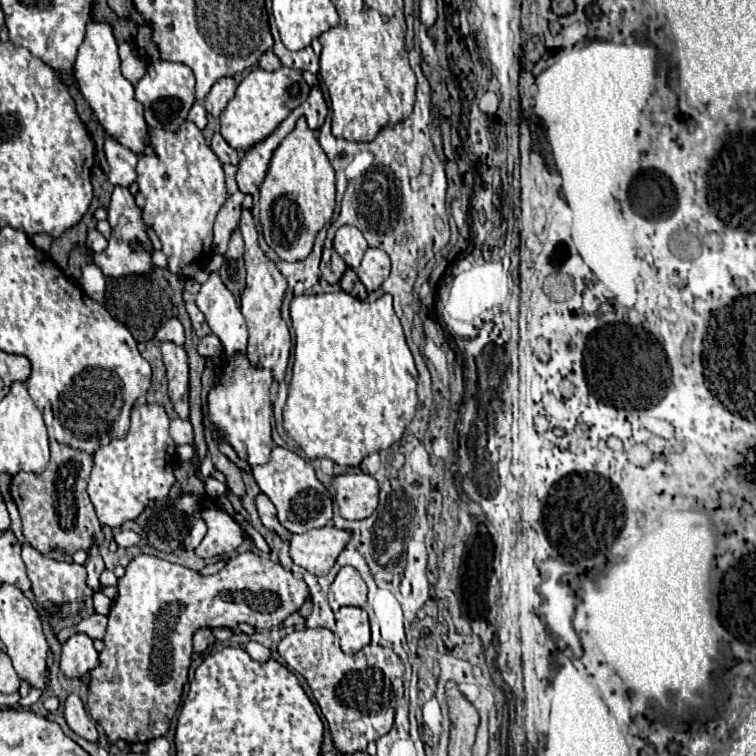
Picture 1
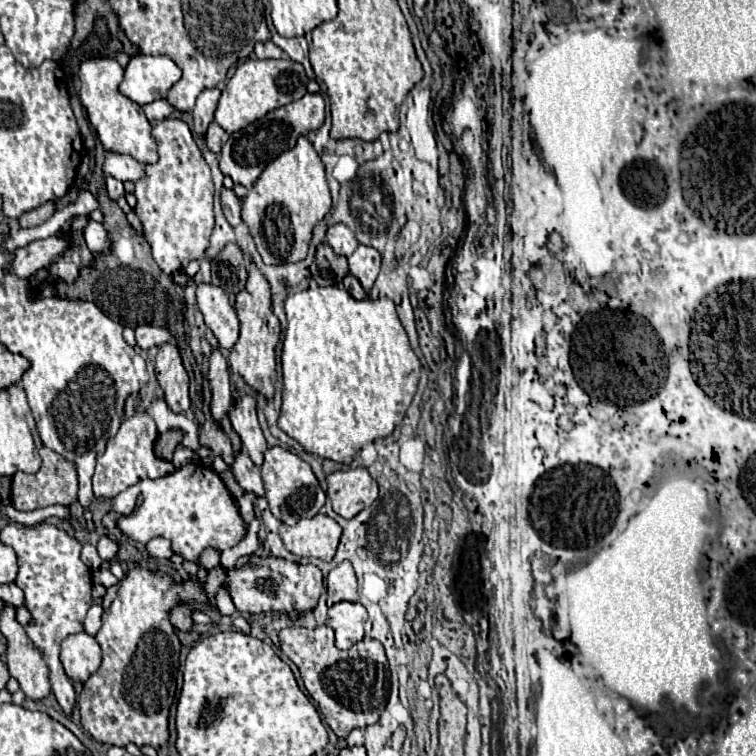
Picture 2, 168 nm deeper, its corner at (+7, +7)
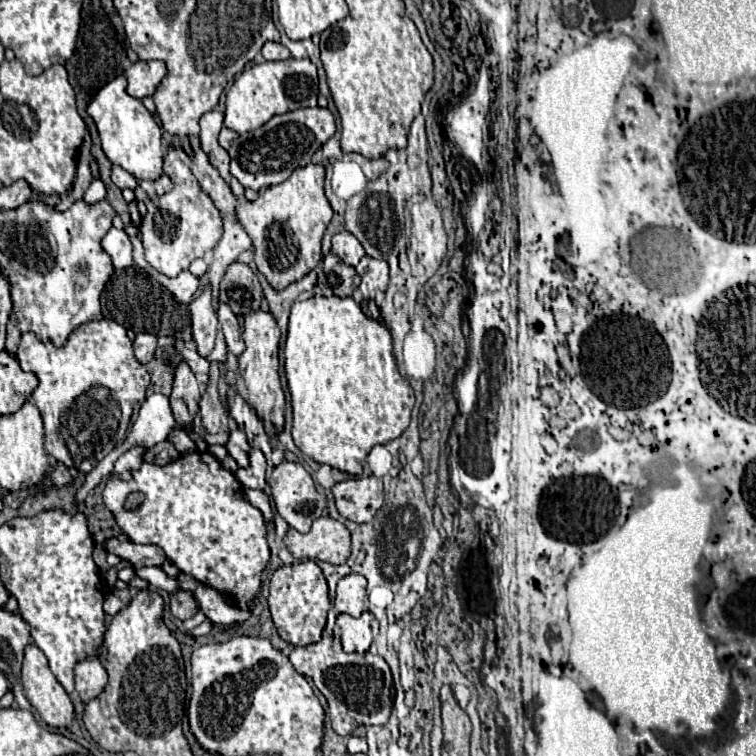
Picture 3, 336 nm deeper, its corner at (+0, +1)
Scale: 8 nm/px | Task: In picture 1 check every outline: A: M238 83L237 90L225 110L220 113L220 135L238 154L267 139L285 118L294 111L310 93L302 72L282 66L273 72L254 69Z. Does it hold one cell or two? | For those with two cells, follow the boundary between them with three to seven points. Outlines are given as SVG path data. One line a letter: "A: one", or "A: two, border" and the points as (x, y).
A: one

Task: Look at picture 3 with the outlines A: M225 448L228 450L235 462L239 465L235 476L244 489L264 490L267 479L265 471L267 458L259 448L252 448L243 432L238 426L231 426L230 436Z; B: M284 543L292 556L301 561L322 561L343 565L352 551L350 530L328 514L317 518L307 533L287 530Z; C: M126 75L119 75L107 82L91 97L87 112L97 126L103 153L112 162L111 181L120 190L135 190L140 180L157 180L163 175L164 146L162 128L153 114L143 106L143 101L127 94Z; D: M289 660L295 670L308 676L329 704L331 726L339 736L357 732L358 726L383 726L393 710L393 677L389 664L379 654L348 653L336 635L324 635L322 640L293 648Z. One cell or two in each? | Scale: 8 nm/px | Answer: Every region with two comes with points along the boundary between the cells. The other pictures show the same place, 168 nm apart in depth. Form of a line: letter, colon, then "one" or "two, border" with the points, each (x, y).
A: two, border (252, 448), (249, 451), (248, 466), (246, 468), (239, 468)
B: one
C: two, border (112, 165), (120, 165), (137, 181)
D: one

